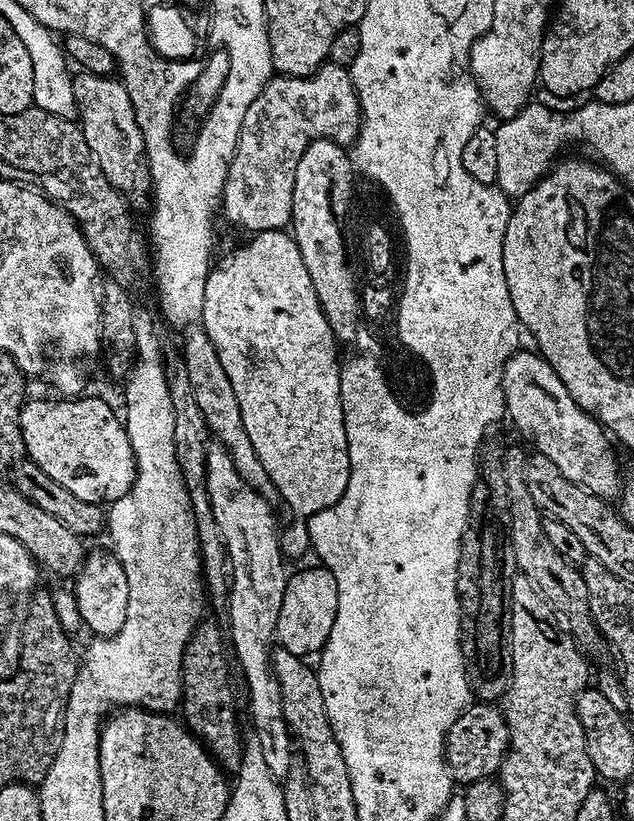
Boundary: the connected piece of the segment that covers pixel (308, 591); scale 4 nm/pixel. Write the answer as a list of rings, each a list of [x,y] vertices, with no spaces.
[[[315,567],[289,575],[286,594],[282,594],[282,610],[278,610],[275,643],[301,658],[312,658],[320,653],[338,613],[338,583],[334,582],[334,574],[326,567]]]

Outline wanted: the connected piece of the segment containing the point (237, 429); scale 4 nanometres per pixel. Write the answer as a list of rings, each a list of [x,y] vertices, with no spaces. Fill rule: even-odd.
[[[193,326],[183,333],[184,348],[182,355],[186,362],[186,370],[190,374],[190,386],[194,389],[194,399],[202,410],[202,418],[206,422],[209,433],[215,443],[228,451],[238,474],[254,490],[258,490],[269,502],[277,499],[278,493],[274,482],[258,462],[258,454],[254,454],[254,446],[250,446],[250,438],[246,438],[246,426],[242,426],[242,410],[238,410],[238,398],[234,394],[234,386],[230,386],[230,378],[226,378],[226,370],[222,362],[218,362],[218,350],[214,350],[214,342],[204,333],[203,327]]]

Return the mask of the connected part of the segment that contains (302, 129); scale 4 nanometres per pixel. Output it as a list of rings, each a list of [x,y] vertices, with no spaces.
[[[326,62],[319,68],[317,72],[313,72],[311,76],[282,76],[273,75],[268,81],[268,85],[262,90],[262,94],[258,94],[258,98],[254,98],[254,102],[250,102],[250,110],[246,110],[246,118],[242,118],[242,130],[238,134],[238,146],[234,158],[230,162],[230,170],[228,177],[224,183],[224,194],[222,197],[222,212],[228,215],[228,220],[232,224],[240,223],[242,227],[248,231],[248,234],[258,232],[275,232],[284,230],[292,223],[292,191],[294,190],[294,176],[298,170],[298,162],[302,158],[302,154],[306,150],[306,146],[313,140],[333,140],[336,144],[345,146],[351,145],[356,139],[356,135],[360,132],[360,99],[352,85],[352,77],[349,69],[343,64],[333,64]]]

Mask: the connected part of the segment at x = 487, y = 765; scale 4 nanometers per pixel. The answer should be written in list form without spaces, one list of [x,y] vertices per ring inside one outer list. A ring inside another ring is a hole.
[[[492,702],[469,703],[464,713],[454,722],[454,726],[450,726],[448,736],[444,739],[444,760],[448,763],[448,773],[460,786],[495,777],[506,753],[508,727],[503,711]]]

